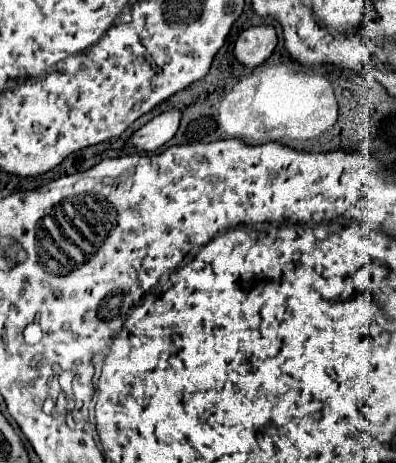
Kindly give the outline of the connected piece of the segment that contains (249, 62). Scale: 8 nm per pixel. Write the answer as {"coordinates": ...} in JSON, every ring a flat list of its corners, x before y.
{"coordinates":[[270,25,250,27,234,43,234,57,246,67,262,65,274,51,278,39]]}

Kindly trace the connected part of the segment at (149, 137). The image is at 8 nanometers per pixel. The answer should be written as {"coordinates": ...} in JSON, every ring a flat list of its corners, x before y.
{"coordinates":[[166,111,152,121,148,121,142,129,138,129,130,139,128,145,144,149,144,151,156,151,162,145,166,145,180,127,182,113,180,111]]}

